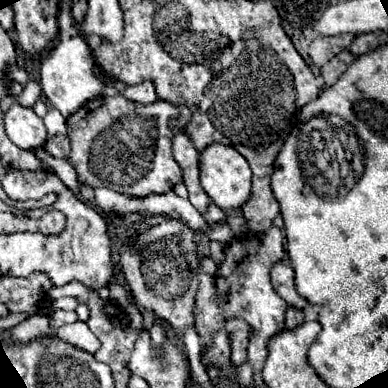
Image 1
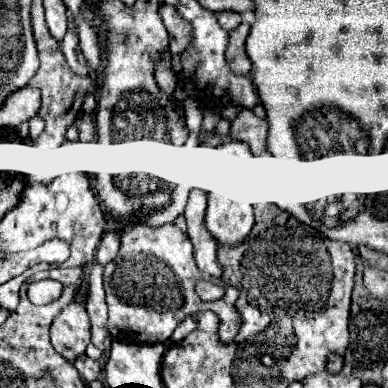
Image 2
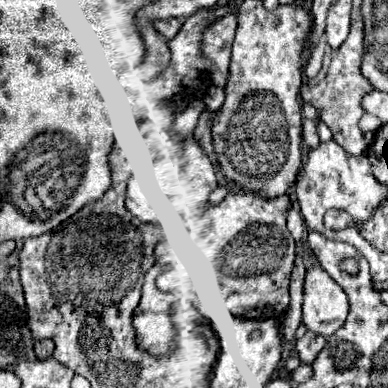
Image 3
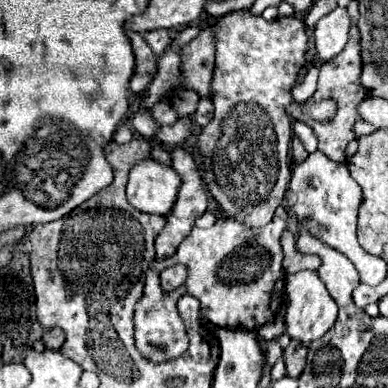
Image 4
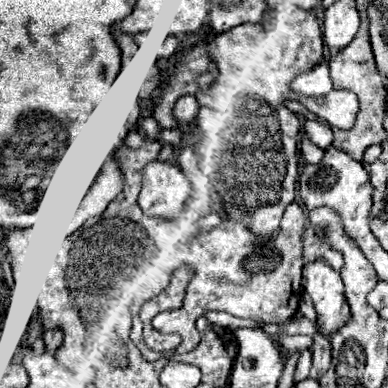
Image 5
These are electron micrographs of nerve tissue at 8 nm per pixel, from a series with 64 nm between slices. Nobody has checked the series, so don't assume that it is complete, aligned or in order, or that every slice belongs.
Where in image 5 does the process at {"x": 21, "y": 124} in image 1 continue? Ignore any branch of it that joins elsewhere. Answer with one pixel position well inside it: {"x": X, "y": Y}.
{"x": 326, "y": 287}

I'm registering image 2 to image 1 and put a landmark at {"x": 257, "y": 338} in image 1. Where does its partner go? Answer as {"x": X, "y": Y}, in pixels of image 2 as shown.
{"x": 187, "y": 18}

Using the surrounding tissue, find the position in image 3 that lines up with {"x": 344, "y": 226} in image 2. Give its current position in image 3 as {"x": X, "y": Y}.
{"x": 31, "y": 222}

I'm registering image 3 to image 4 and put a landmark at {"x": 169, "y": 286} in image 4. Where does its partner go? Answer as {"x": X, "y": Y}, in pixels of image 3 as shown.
{"x": 165, "y": 292}

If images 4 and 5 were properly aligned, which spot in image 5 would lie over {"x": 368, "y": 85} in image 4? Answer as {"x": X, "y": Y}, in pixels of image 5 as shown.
{"x": 380, "y": 79}

